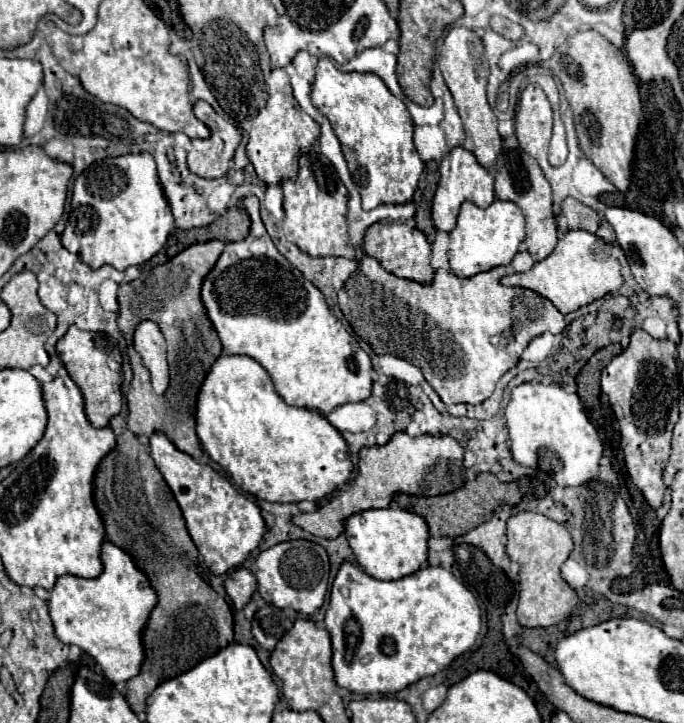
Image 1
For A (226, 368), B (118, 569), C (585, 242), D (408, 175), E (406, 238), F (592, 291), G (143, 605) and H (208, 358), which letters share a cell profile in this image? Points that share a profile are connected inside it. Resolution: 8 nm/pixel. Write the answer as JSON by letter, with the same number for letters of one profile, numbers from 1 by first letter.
{"A":1,"B":2,"C":3,"D":4,"E":5,"F":3,"G":2,"H":6}

